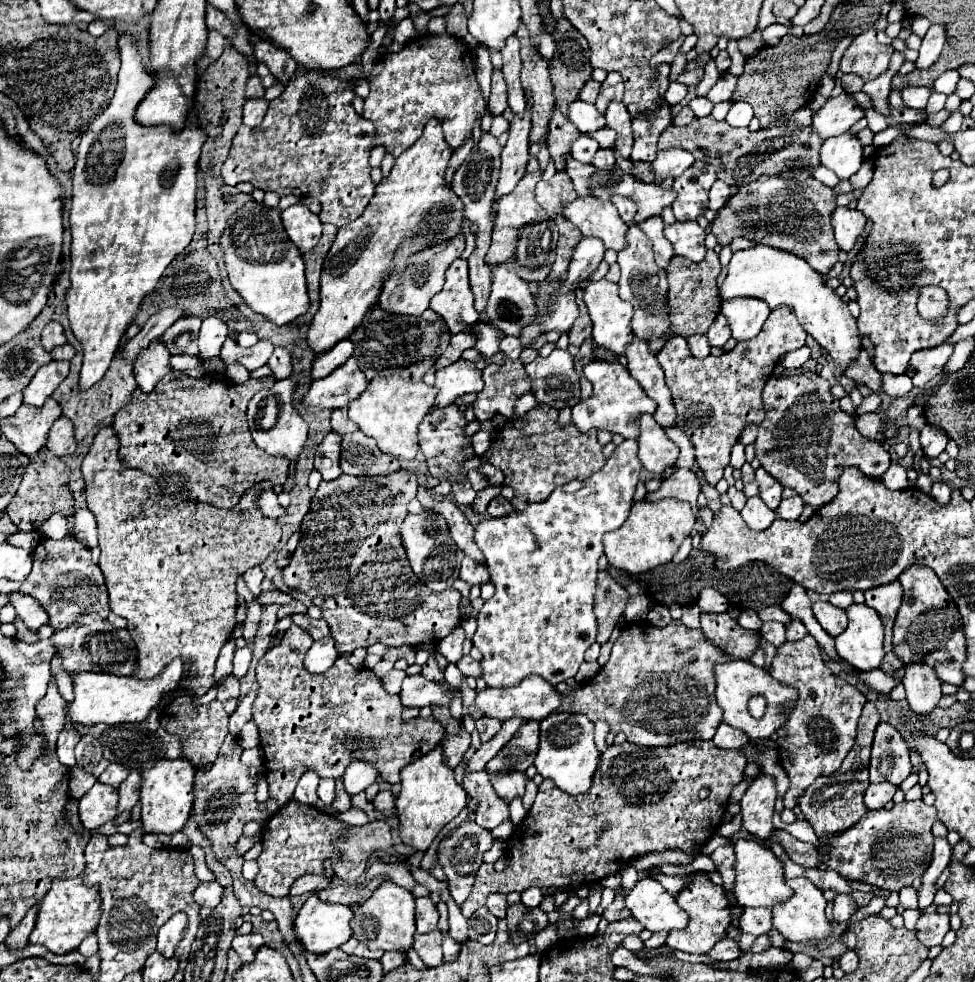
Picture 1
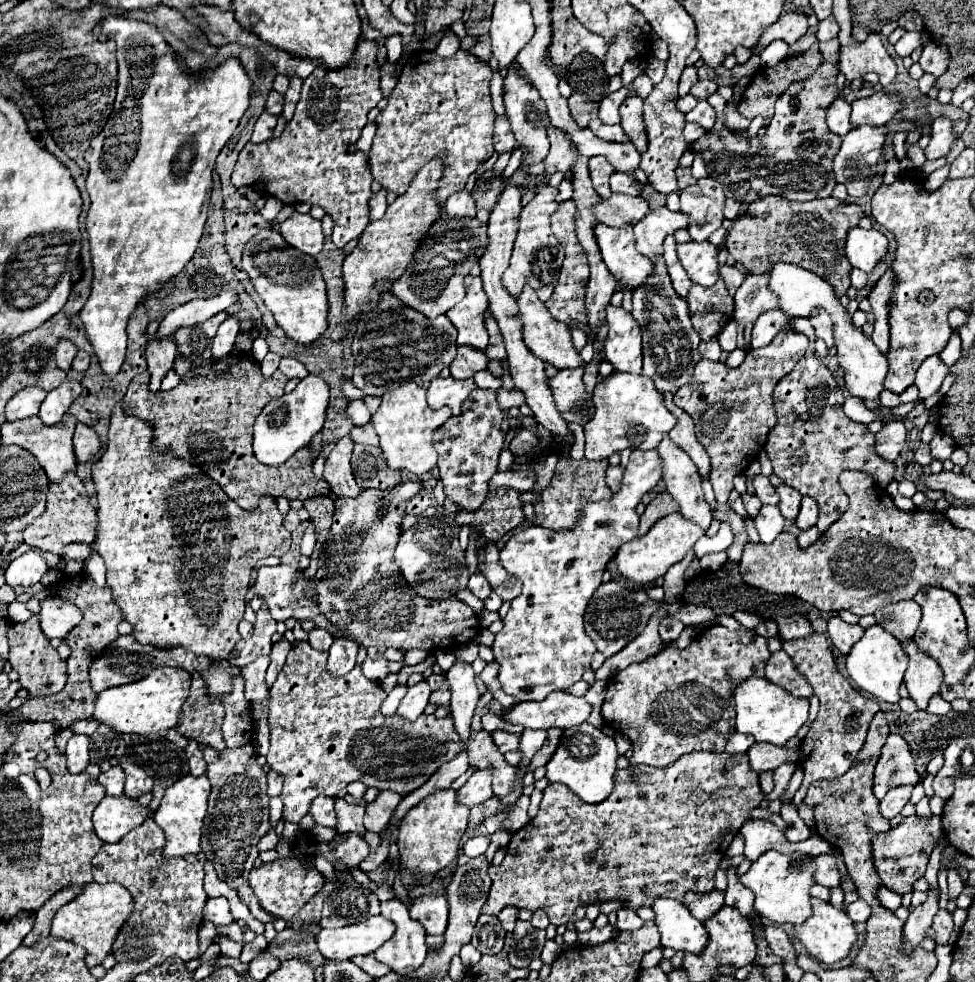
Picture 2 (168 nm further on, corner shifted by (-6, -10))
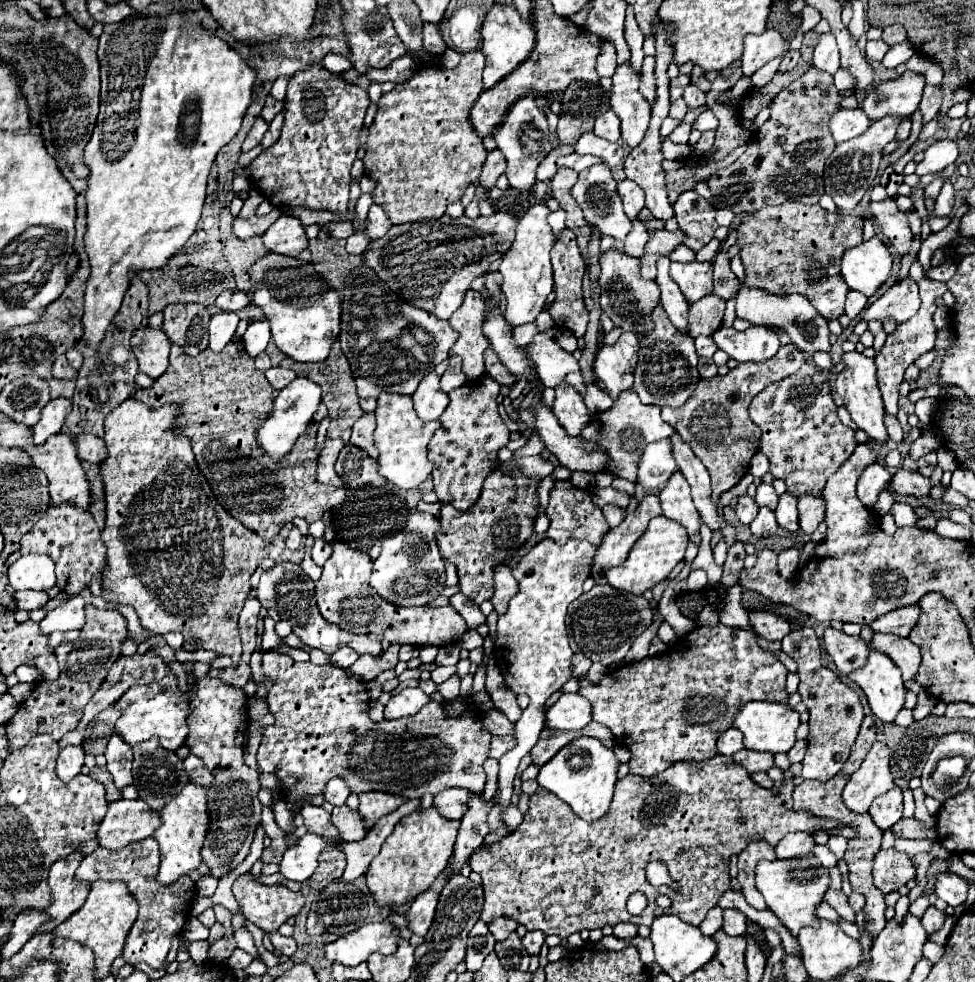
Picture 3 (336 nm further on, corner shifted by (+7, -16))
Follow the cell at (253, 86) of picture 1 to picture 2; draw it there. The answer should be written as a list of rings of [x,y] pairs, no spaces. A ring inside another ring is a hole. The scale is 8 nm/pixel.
[[[271,90],[271,92],[269,92],[269,96],[267,96],[267,102],[265,102],[265,110],[267,110],[269,114],[279,116],[279,114],[281,114],[281,110],[283,110],[283,96],[281,96],[279,92]]]

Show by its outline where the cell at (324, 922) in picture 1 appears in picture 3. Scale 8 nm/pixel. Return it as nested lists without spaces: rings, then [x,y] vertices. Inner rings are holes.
[[[390,920],[378,924],[364,924],[358,930],[338,938],[336,942],[324,946],[324,954],[332,962],[342,962],[346,966],[358,966],[366,962],[370,954],[394,954],[398,950],[400,930]]]

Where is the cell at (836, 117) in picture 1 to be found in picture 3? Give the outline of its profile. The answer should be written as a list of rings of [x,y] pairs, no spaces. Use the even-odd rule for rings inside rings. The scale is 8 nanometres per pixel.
[[[906,70],[896,80],[882,82],[882,86],[868,92],[860,108],[870,116],[870,120],[880,120],[884,116],[908,116],[918,108],[924,86],[926,80],[922,74]]]

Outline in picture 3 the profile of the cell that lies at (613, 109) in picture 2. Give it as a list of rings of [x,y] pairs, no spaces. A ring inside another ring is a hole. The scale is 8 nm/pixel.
[[[608,108],[604,114],[600,114],[596,118],[594,134],[602,136],[602,138],[606,138],[610,142],[618,142],[620,140],[620,118],[612,112],[612,108]]]

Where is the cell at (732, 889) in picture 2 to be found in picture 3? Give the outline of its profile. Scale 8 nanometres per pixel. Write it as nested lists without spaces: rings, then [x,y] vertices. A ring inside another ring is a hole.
[[[724,910],[724,926],[722,930],[728,936],[744,936],[746,934],[746,916],[738,910]]]

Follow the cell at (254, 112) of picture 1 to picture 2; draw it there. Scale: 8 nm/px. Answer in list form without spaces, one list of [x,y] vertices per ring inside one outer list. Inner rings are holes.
[[[263,112],[263,114],[257,118],[257,122],[255,122],[255,130],[253,130],[251,142],[257,144],[257,142],[265,142],[265,140],[269,140],[269,138],[273,136],[273,128],[275,128],[275,124],[277,124],[277,116]]]

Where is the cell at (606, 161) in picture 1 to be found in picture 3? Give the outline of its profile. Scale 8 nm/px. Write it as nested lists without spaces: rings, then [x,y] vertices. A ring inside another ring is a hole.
[[[624,180],[618,184],[618,194],[622,196],[622,202],[624,202],[624,212],[626,216],[630,216],[630,220],[634,220],[640,210],[644,208],[644,196],[642,196],[642,190],[630,182],[630,180]]]

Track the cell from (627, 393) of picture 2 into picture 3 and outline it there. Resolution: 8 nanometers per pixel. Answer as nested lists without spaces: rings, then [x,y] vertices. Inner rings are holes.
[[[626,390],[620,394],[620,398],[614,402],[614,406],[608,412],[596,414],[580,436],[600,444],[600,450],[604,450],[610,456],[610,468],[616,476],[636,482],[638,462],[642,458],[644,446],[662,438],[670,438],[672,434],[674,428],[660,418],[658,406],[644,406],[634,390]]]

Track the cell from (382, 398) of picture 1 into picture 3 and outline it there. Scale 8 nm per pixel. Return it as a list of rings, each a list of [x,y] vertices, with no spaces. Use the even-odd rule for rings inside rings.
[[[382,392],[378,396],[378,408],[376,408],[376,432],[374,442],[380,450],[380,476],[384,476],[394,486],[408,490],[418,488],[434,470],[434,464],[428,460],[428,442],[434,436],[434,432],[440,428],[440,422],[424,422],[416,416],[412,408],[412,398],[402,394],[390,394]]]

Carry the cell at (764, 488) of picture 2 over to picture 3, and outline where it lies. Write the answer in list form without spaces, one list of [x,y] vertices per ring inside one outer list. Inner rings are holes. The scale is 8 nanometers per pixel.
[[[760,484],[754,500],[758,506],[768,506],[770,510],[776,510],[776,506],[778,506],[778,494],[774,492],[772,484]]]

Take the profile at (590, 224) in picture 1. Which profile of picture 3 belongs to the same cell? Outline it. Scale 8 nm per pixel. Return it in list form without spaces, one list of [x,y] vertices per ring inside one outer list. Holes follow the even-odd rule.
[[[610,250],[600,256],[600,306],[608,314],[608,318],[614,322],[614,326],[622,328],[622,332],[634,332],[638,336],[650,334],[654,330],[652,322],[652,310],[660,302],[660,288],[652,280],[644,280],[640,276],[640,260],[630,258],[628,254],[620,254],[616,250]]]

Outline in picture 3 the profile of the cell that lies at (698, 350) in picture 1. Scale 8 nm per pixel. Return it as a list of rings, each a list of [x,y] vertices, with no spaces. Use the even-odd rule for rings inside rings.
[[[700,336],[700,338],[696,338],[694,340],[696,342],[696,352],[698,352],[698,356],[702,356],[702,358],[712,358],[714,356],[714,352],[718,350],[718,346],[716,346],[716,342],[708,336]]]

